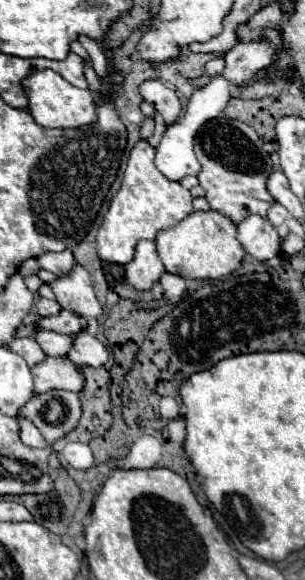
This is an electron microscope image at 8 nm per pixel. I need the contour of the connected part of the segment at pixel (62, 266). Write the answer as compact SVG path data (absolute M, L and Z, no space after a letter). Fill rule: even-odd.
M63 250L63 252L45 252L37 258L37 262L41 268L45 268L57 276L65 276L71 270L71 266L75 264L75 258L73 258L71 250Z

